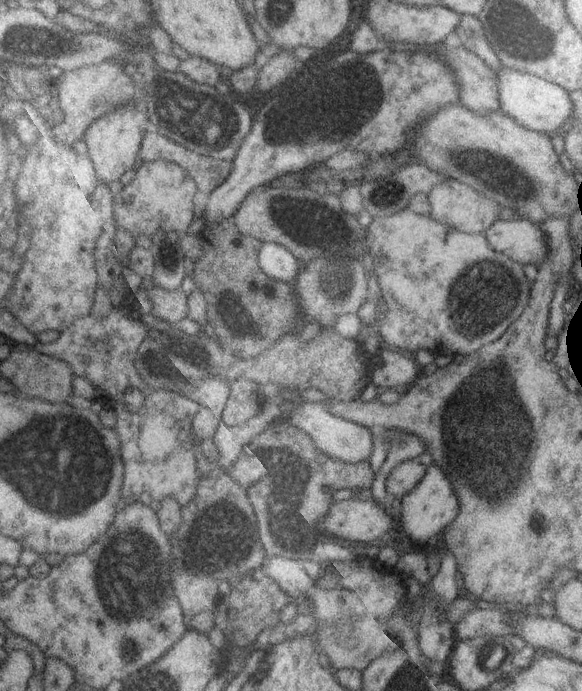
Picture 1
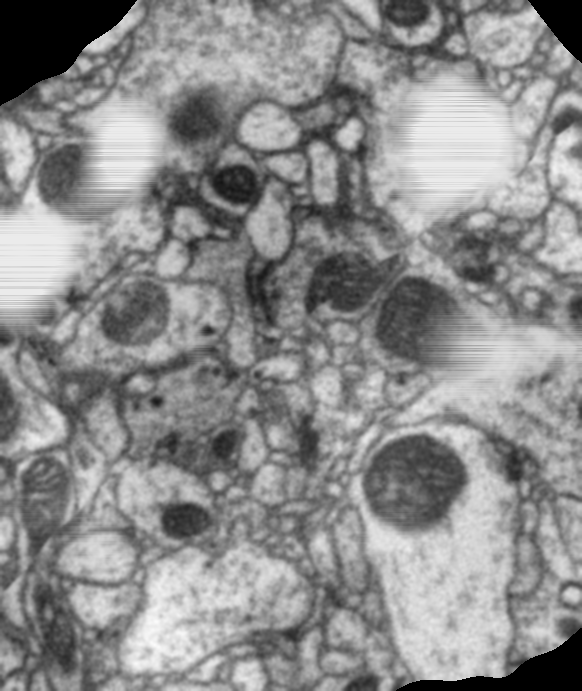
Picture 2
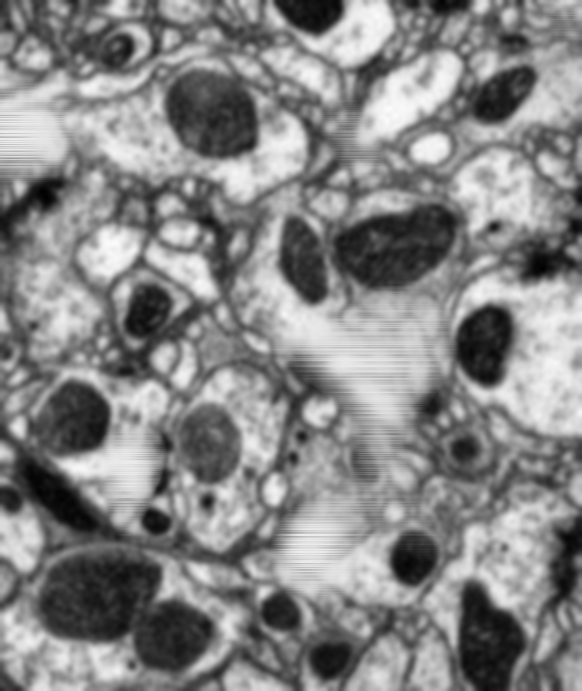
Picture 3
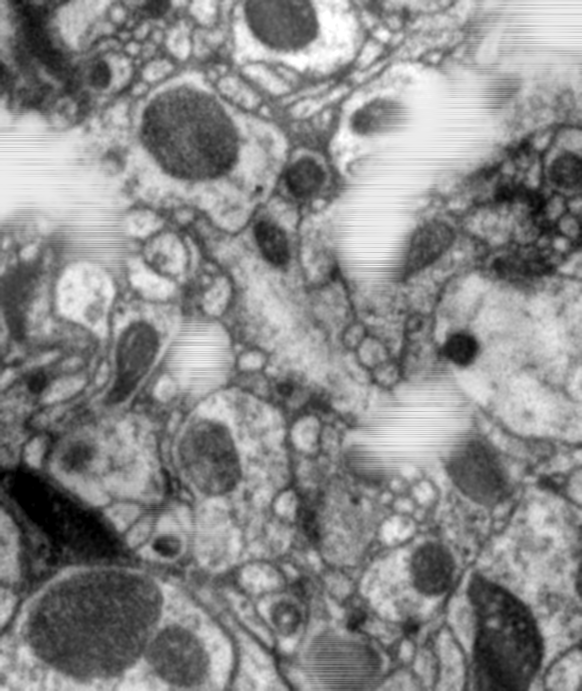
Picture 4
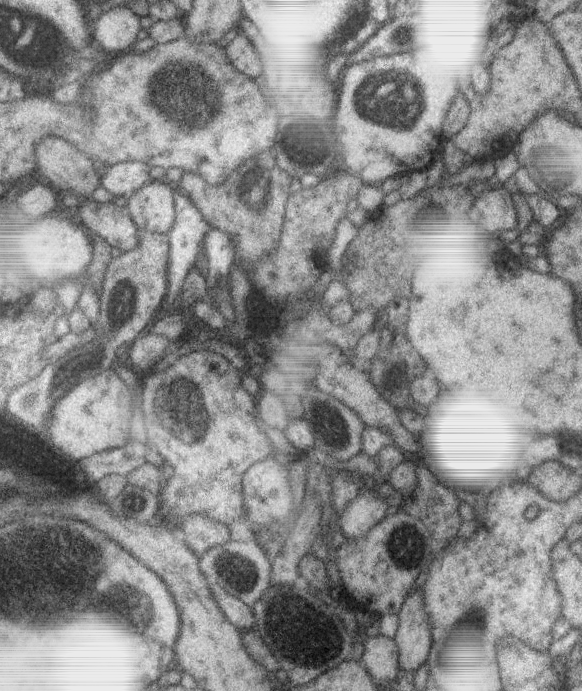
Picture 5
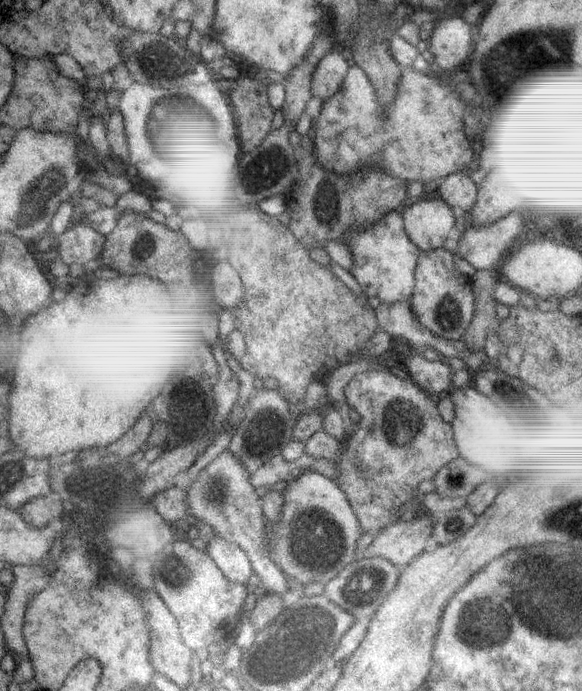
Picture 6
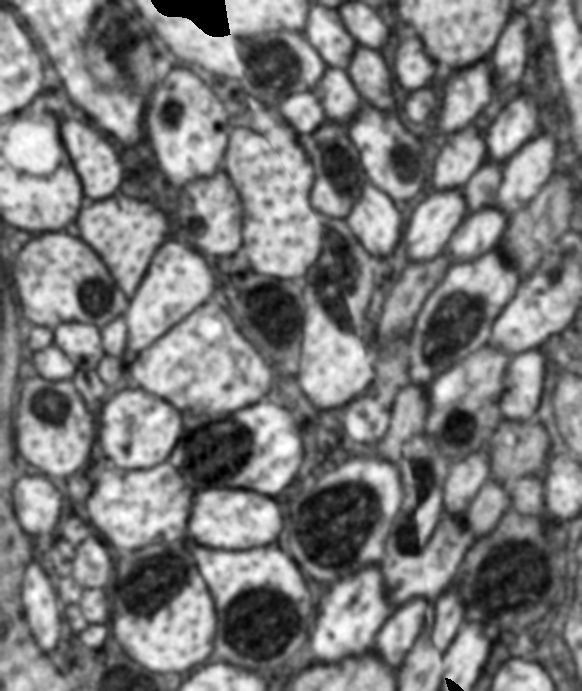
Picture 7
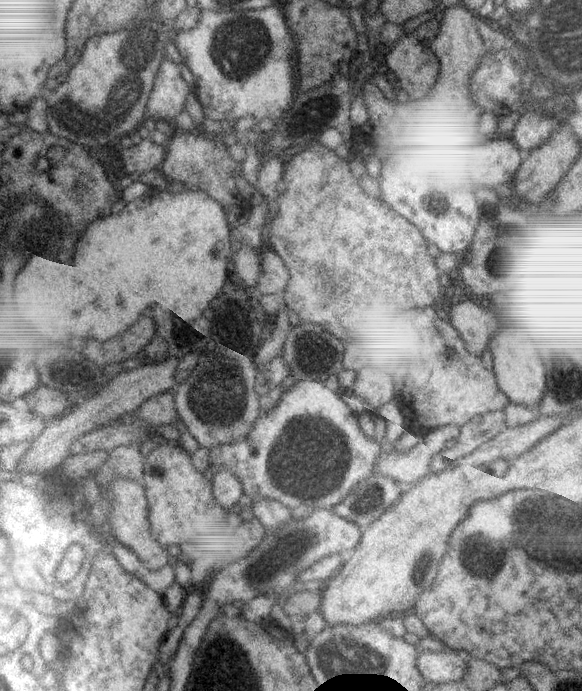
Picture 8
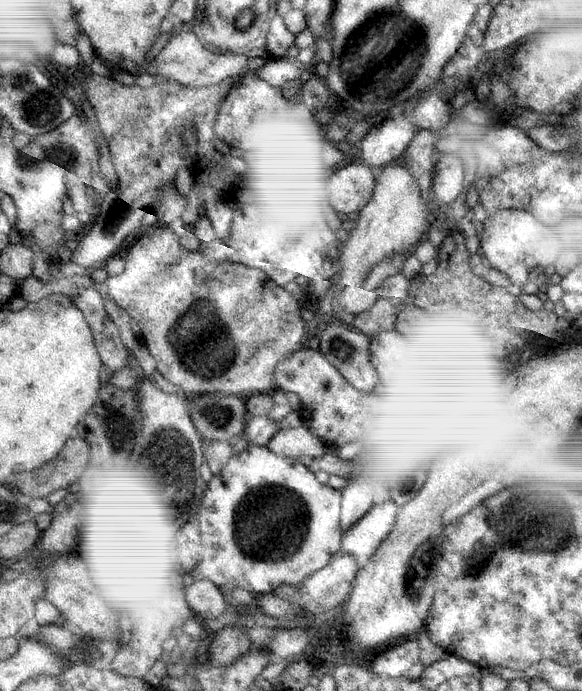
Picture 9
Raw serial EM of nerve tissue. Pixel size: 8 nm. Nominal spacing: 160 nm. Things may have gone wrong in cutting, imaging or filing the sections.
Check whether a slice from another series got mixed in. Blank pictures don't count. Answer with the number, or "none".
7

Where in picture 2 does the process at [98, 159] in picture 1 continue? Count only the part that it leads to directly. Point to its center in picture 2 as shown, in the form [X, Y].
[108, 557]

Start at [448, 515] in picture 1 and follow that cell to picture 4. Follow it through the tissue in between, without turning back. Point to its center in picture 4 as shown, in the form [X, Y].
[85, 292]

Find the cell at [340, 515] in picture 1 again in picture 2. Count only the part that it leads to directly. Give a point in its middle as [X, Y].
[326, 188]

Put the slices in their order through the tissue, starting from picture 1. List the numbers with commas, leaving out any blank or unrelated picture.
1, 2, 3, 4, 5, 6, 8, 9

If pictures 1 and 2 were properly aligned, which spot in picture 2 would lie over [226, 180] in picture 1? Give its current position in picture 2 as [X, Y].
[90, 457]

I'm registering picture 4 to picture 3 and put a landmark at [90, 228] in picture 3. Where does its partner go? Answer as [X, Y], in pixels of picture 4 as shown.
[77, 258]

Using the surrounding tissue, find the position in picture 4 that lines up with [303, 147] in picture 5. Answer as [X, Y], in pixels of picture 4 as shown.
[312, 175]

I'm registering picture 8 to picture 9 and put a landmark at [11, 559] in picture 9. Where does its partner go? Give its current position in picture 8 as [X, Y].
[47, 415]

